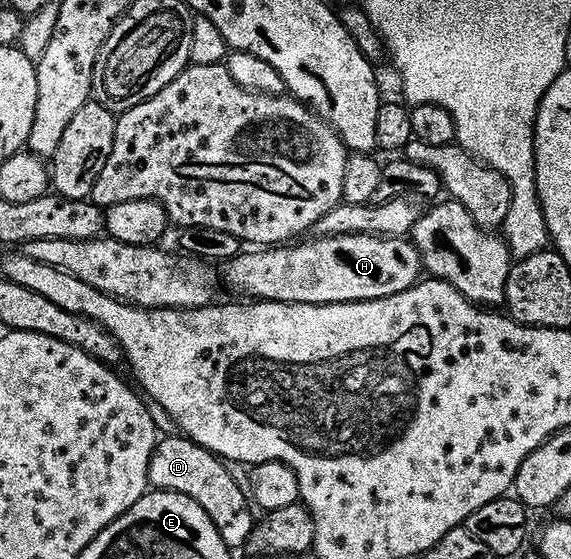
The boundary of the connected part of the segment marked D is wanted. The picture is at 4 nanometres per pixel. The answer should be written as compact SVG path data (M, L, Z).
M179 435L172 436L169 440L161 439L157 443L156 450L152 454L152 461L148 467L148 483L153 489L161 492L177 492L183 496L189 496L191 500L196 501L201 508L208 511L212 521L216 523L216 527L221 529L224 539L232 542L240 532L240 527L244 524L244 496L246 500L246 492L236 485L234 477L228 473L229 465L217 456L213 456L200 445L196 445L194 441L181 438Z

